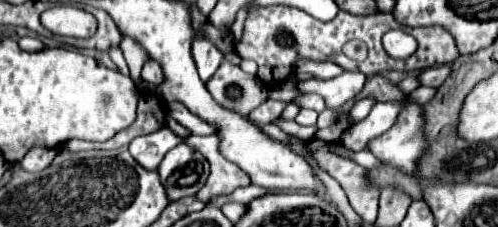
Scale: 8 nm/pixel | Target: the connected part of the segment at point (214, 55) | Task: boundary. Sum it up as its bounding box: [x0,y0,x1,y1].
[193,40,223,82]

